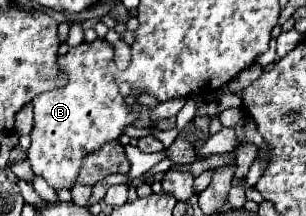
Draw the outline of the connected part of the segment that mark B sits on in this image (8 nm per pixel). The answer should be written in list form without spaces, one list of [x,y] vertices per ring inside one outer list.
[[[107,40],[79,44],[65,56],[59,56],[57,64],[65,68],[69,82],[63,88],[43,92],[33,98],[35,126],[31,130],[31,148],[27,160],[37,176],[45,178],[55,190],[71,190],[77,184],[83,158],[89,152],[117,140],[125,134],[127,126],[133,126],[141,114],[133,112],[119,92],[115,50]]]

